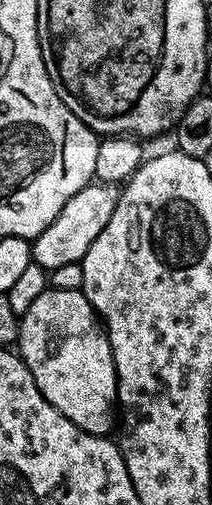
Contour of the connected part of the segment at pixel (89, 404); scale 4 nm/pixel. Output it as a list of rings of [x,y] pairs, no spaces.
[[[48,287],[47,291],[41,294],[41,298],[37,298],[37,302],[33,302],[33,306],[29,306],[29,310],[21,317],[17,352],[29,366],[41,394],[57,410],[61,410],[61,414],[65,414],[69,422],[94,436],[107,436],[110,428],[116,427],[119,379],[115,376],[111,343],[103,321],[82,291]]]

